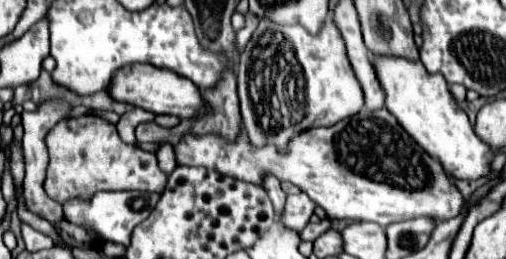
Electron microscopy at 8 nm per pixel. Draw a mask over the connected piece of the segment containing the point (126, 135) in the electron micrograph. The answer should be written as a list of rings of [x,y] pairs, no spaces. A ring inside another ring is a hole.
[[[134,107],[132,111],[126,111],[126,113],[120,117],[120,121],[116,123],[120,137],[122,137],[126,143],[134,143],[134,145],[136,145],[136,137],[134,137],[136,125],[142,123],[142,121],[152,121],[154,117],[156,117],[154,113],[144,111],[144,109],[138,109],[138,107]]]

